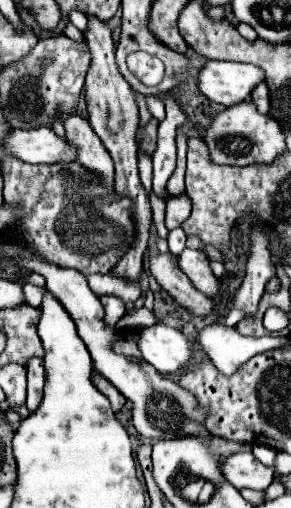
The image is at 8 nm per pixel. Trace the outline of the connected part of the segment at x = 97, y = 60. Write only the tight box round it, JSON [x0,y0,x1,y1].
[84,16,152,280]

